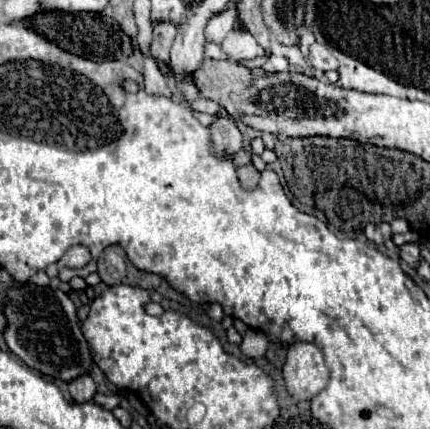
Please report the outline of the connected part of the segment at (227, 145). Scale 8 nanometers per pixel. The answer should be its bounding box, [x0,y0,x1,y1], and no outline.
[211,117,241,155]

